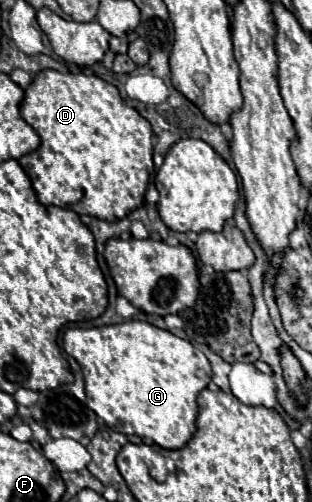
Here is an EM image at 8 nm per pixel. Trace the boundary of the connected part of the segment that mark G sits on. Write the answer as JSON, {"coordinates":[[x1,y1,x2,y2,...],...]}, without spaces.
{"coordinates":[[124,321,118,325,68,329,62,337,62,347,82,367,88,407,102,417,110,429,124,435,152,437,152,441,164,449,180,449,192,439,198,417,196,397,208,385,212,369,206,356,190,341,158,329,148,321]]}

